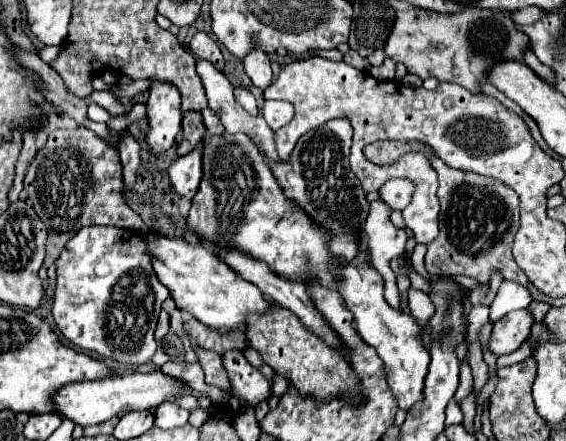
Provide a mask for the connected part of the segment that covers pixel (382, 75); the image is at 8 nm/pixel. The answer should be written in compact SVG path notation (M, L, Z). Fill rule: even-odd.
M386 57L380 67L371 67L370 75L378 81L394 81L395 79L395 61Z

